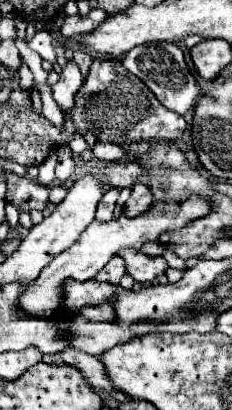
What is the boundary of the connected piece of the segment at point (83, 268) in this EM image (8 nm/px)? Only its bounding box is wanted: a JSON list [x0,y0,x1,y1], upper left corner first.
[20,195,212,315]

